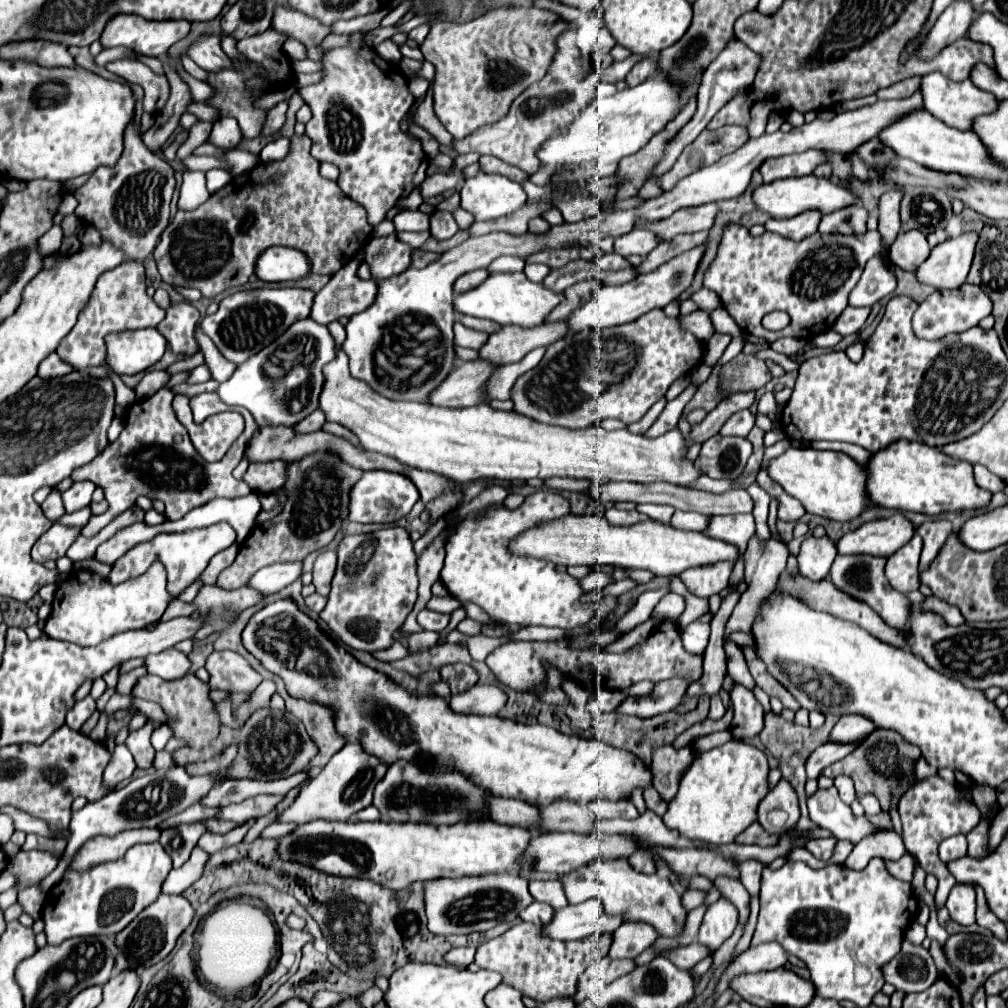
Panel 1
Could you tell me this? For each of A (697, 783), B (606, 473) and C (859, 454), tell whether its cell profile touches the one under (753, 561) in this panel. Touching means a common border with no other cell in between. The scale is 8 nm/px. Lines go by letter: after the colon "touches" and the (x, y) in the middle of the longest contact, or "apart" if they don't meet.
A: apart
B: apart
C: apart

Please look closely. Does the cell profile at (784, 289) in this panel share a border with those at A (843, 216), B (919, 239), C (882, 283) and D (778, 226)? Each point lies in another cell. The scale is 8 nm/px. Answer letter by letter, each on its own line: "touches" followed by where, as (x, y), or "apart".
A: touches (840, 233)
B: touches (889, 256)
C: touches (862, 273)
D: touches (789, 238)

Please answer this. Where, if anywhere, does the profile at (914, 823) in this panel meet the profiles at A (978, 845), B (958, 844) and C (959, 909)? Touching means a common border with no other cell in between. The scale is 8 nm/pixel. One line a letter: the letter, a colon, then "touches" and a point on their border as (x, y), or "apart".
A: touches (973, 828)
B: touches (942, 841)
C: touches (948, 894)

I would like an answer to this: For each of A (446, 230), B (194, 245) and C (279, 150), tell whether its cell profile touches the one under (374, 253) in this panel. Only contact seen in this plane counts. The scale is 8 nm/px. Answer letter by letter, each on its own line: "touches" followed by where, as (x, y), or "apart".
A: apart
B: touches (366, 243)
C: apart

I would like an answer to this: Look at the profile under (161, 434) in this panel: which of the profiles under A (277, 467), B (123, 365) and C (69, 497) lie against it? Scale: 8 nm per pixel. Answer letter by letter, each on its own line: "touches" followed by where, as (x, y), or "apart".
A: touches (247, 485)
B: apart
C: touches (86, 480)

